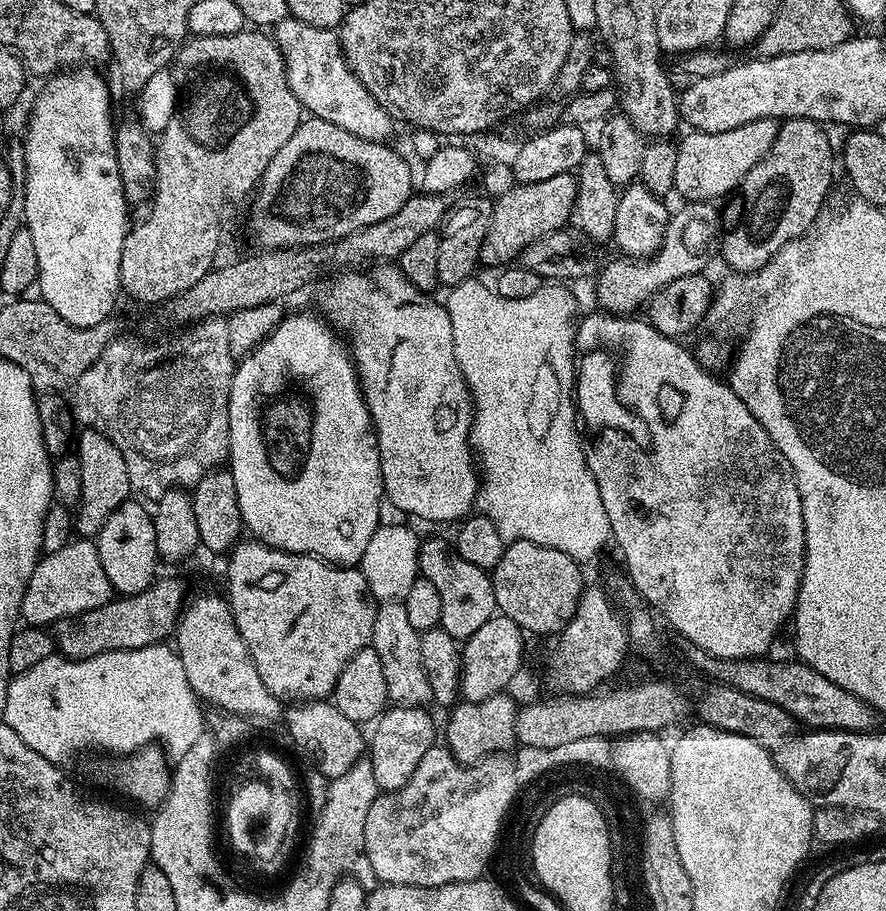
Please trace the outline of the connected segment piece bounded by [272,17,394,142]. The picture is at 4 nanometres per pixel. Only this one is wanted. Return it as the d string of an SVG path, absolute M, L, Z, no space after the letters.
M288 17L273 27L272 36L285 55L285 72L291 92L305 113L342 126L342 130L363 140L391 141L393 113L377 102L349 69L337 31Z

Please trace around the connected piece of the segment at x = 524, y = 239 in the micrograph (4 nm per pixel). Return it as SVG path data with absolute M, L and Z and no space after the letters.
M571 172L554 174L546 182L516 184L506 194L495 197L490 226L480 247L480 264L508 266L523 248L531 249L546 234L561 231L568 219L576 197L576 177Z

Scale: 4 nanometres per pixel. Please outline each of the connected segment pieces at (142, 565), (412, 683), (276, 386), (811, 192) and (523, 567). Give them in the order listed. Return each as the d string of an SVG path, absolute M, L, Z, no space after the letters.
M130 498L125 504L118 506L118 510L114 510L114 514L110 514L106 522L102 522L102 530L94 538L98 558L102 558L102 570L120 596L133 596L146 590L158 576L152 512L144 509L139 502L141 503L139 499Z
M386 600L377 607L370 645L382 658L382 675L386 677L388 699L396 706L424 706L432 700L430 682L426 682L426 670L422 670L420 633L410 626L406 606L399 600Z
M285 315L276 325L276 329L236 364L228 399L227 463L230 465L234 478L234 490L238 494L238 510L243 527L247 531L249 528L256 535L253 537L259 543L267 544L268 547L277 548L283 552L296 552L300 556L315 556L317 560L337 566L356 566L361 563L370 538L382 523L380 500L385 499L385 494L380 451L376 445L376 432L372 428L372 416L364 401L364 394L358 383L356 366L352 363L349 349L345 345L344 348L340 345L339 338L335 336L337 333L323 319L321 320L316 316Z
M784 120L772 149L746 174L740 225L723 237L719 251L733 273L758 271L782 246L805 235L821 219L824 199L832 188L832 144L824 131L825 125L814 120Z
M529 540L511 541L490 572L499 615L510 618L528 634L537 632L540 636L548 636L551 632L563 632L586 587L580 568L581 565L562 554L562 550Z

